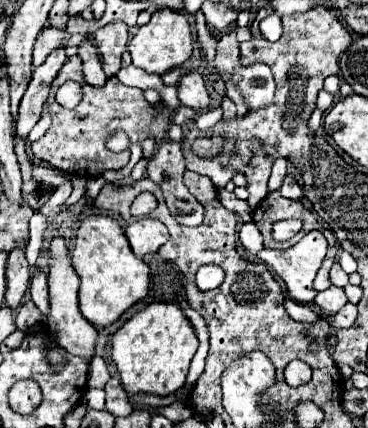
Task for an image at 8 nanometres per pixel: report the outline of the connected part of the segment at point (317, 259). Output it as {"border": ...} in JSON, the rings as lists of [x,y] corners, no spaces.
{"border":[[[311,231],[297,245],[293,245],[293,247],[289,247],[285,251],[261,249],[257,253],[257,257],[285,281],[291,299],[309,305],[309,303],[313,303],[313,297],[317,295],[317,291],[313,289],[313,279],[315,279],[315,275],[317,275],[317,271],[319,271],[319,267],[321,267],[321,263],[325,259],[325,253],[327,253],[327,239],[319,231]]]}

